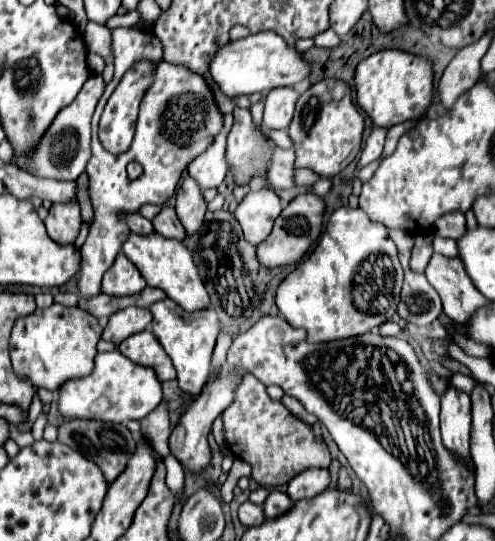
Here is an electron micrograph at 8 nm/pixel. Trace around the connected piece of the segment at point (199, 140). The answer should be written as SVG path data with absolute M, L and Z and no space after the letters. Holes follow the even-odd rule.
M114 28L112 30L112 48L114 48L114 78L106 86L96 112L92 116L92 158L88 162L86 174L90 180L90 198L94 206L94 224L90 226L90 234L82 246L82 268L78 272L78 294L82 298L92 298L102 294L102 276L104 272L114 264L120 244L124 242L124 236L128 236L128 226L120 220L122 212L136 212L142 204L166 204L182 176L188 164L202 152L208 150L208 146L214 142L214 136L224 126L224 114L220 112L214 92L210 90L204 76L192 72L186 66L170 64L162 60L162 44L154 32L138 32L132 28ZM148 58L150 62L156 62L156 80L146 92L140 114L138 114L138 126L136 136L128 152L124 154L108 154L100 140L98 140L98 120L102 116L102 110L106 106L106 100L118 86L122 74L138 60ZM128 162L140 162L144 168L142 178L128 180L126 176L126 164Z

